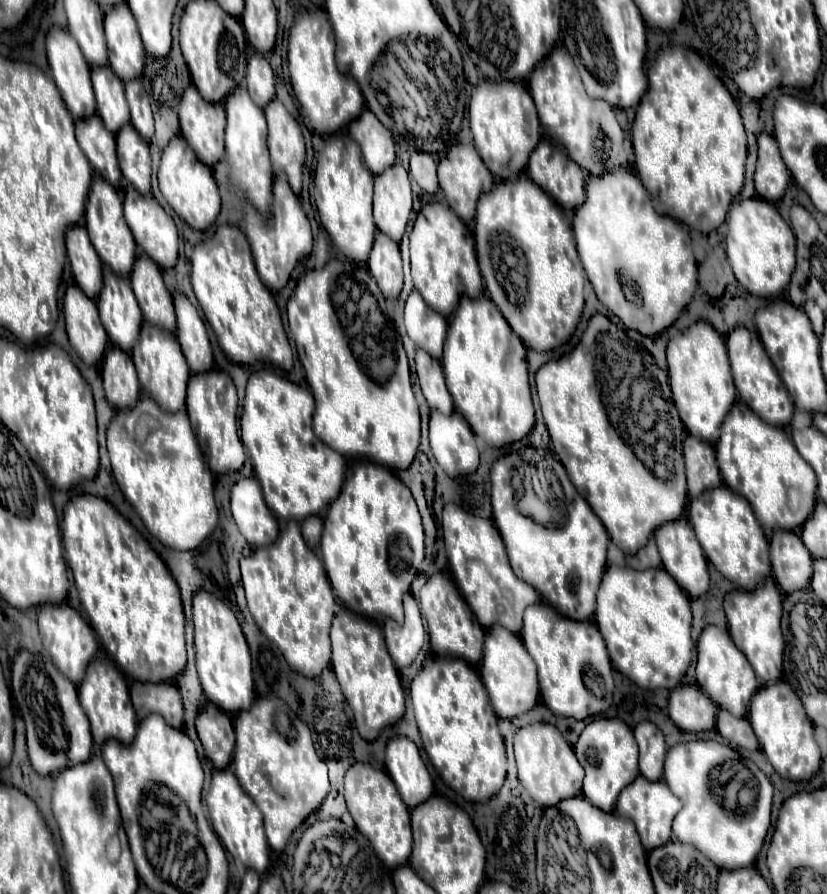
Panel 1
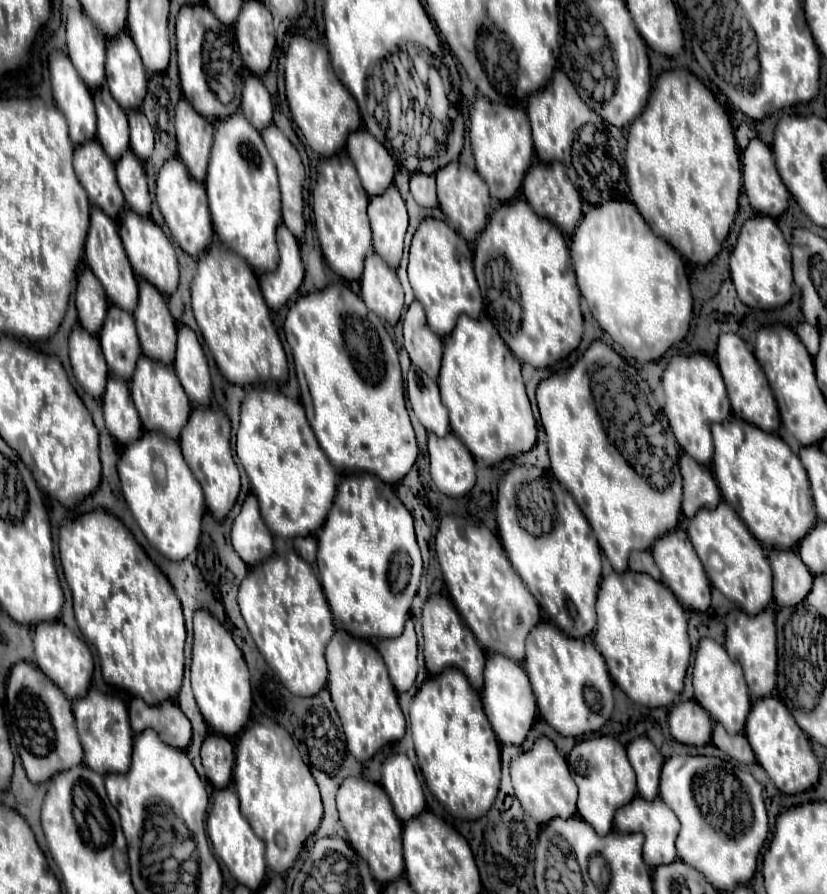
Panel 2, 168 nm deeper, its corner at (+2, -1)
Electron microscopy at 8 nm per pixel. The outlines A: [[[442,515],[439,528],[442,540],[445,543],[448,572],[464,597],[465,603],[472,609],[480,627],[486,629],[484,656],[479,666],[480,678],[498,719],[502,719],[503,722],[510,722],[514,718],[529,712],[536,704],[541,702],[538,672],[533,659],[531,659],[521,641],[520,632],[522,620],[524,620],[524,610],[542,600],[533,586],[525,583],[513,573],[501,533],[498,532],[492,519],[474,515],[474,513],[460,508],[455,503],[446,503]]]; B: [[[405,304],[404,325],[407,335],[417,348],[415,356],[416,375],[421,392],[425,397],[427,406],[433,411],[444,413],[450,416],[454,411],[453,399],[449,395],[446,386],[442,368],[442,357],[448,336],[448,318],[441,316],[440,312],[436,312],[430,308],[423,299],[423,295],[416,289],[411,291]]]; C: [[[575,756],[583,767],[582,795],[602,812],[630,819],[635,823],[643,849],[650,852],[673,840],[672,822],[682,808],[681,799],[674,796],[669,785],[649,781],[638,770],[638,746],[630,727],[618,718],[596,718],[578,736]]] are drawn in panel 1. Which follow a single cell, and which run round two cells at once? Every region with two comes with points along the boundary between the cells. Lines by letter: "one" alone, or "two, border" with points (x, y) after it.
A: two, border (486, 629), (494, 624), (499, 624), (512, 633), (519, 635)
B: two, border (417, 349), (424, 349), (431, 356), (441, 361)
C: two, border (639, 775), (619, 792), (614, 804), (614, 812)

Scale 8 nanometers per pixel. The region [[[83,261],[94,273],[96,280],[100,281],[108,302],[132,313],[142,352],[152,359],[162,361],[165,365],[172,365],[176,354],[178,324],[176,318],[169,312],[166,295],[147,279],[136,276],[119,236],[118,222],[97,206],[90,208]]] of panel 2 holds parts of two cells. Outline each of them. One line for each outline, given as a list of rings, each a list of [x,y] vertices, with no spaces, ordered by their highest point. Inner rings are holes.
[[[97,206],[90,208],[90,223],[84,242],[83,261],[94,273],[96,280],[100,281],[108,302],[132,313],[138,300],[138,277],[133,272],[123,241],[119,236],[118,222]]]
[[[138,278],[138,300],[132,315],[142,352],[152,359],[162,361],[165,365],[172,365],[176,354],[178,324],[176,318],[169,312],[166,295],[147,279]]]

